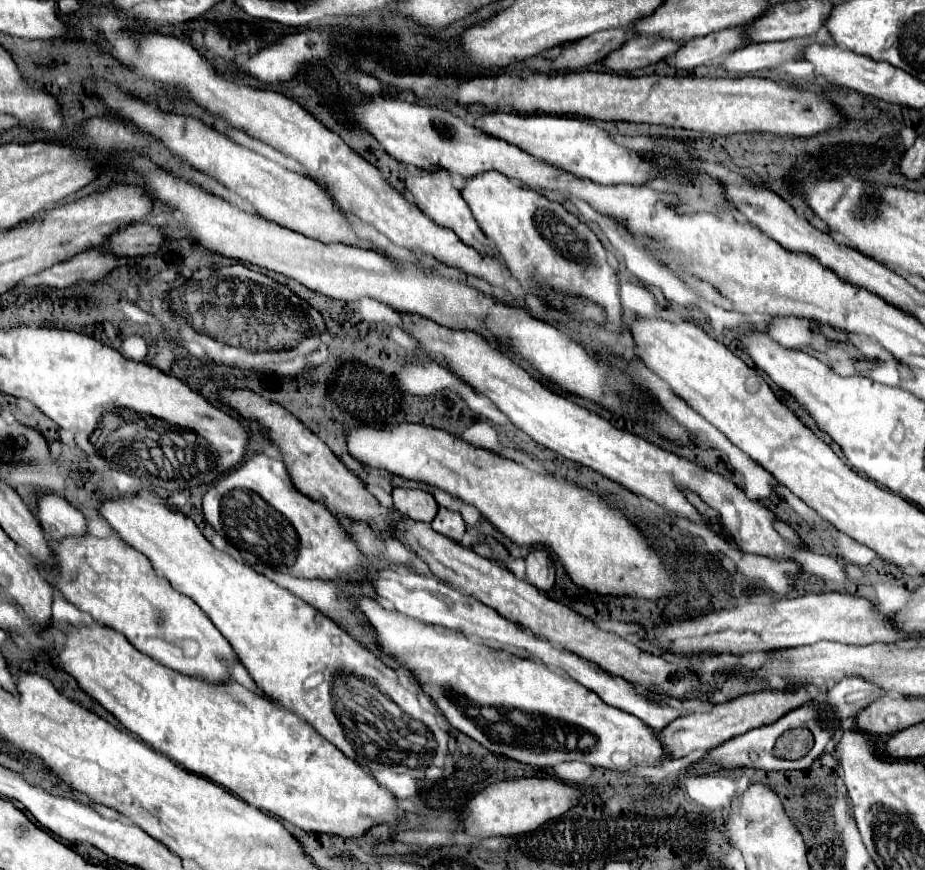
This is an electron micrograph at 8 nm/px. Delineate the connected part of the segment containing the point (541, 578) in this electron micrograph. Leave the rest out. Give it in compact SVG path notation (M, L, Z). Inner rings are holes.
M535 549L527 555L527 581L535 585L539 591L551 591L555 583L555 563L547 551Z

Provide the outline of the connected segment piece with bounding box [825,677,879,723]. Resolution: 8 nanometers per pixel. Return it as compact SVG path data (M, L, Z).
M847 677L839 681L827 695L827 703L835 707L835 719L837 723L843 723L849 715L857 715L861 709L865 709L871 701L877 699L879 689L873 683L867 683L859 677Z

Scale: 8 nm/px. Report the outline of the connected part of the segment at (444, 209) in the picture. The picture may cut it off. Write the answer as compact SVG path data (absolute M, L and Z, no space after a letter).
M433 171L433 173L425 173L425 177L419 177L415 173L407 175L407 197L411 203L415 203L435 225L439 227L447 227L451 231L455 231L455 235L459 239L463 239L465 245L473 247L475 251L479 251L481 255L491 255L495 253L495 245L491 243L491 239L487 239L483 235L483 231L479 229L477 221L473 219L471 209L467 207L465 199L461 197L461 193L453 187L451 183L451 175L447 171Z

